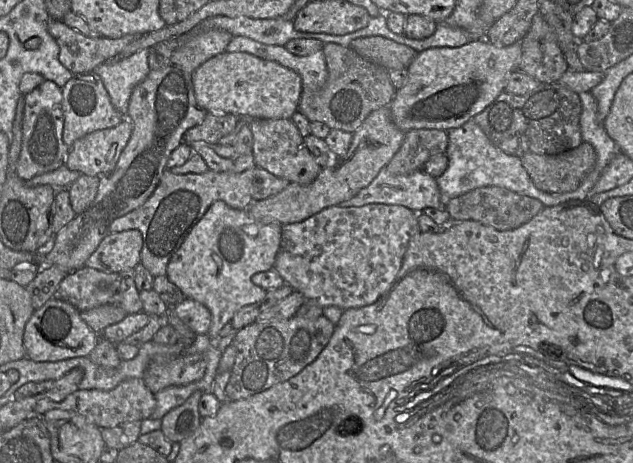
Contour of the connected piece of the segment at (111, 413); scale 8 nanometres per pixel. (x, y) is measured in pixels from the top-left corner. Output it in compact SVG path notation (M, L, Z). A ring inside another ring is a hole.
M130 378L122 381L111 390L78 388L60 401L39 400L34 413L43 416L52 409L72 410L83 415L99 428L106 428L115 427L123 422L147 419L152 415L155 407L155 394L146 386L143 378Z

